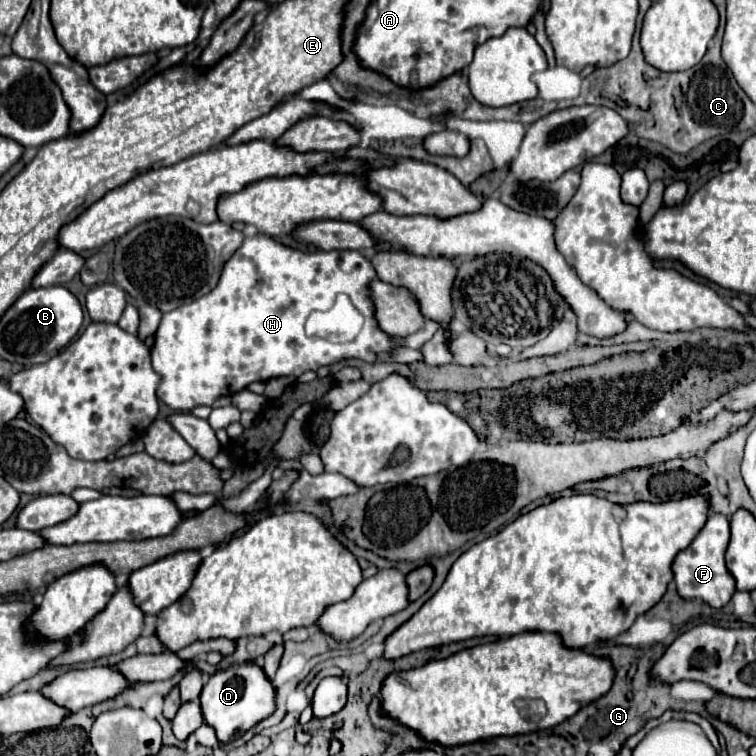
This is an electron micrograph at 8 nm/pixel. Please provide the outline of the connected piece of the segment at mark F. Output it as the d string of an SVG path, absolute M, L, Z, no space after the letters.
M710 514L706 520L706 526L700 530L700 534L692 540L692 544L678 552L678 556L672 562L672 572L674 572L674 582L676 590L682 598L700 598L712 608L724 608L732 594L736 592L734 578L728 574L728 568L724 564L724 552L730 542L730 526L728 518L722 514Z

